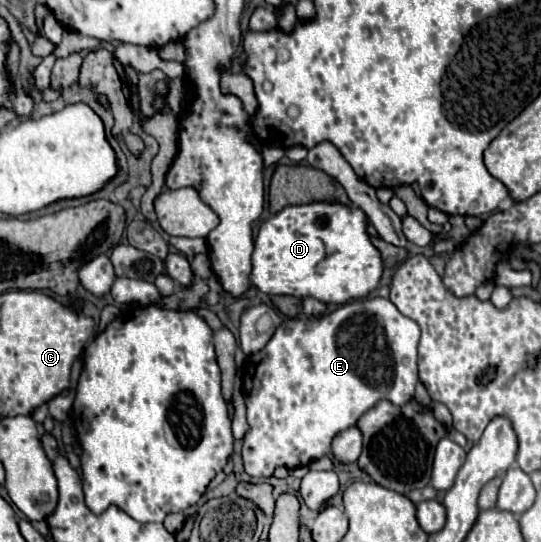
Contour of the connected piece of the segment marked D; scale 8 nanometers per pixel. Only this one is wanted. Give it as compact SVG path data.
M315 201L307 205L289 205L267 219L257 233L252 253L251 281L267 295L293 295L297 299L315 297L323 303L343 305L351 299L369 295L383 275L383 259L367 233L367 215L343 203Z

